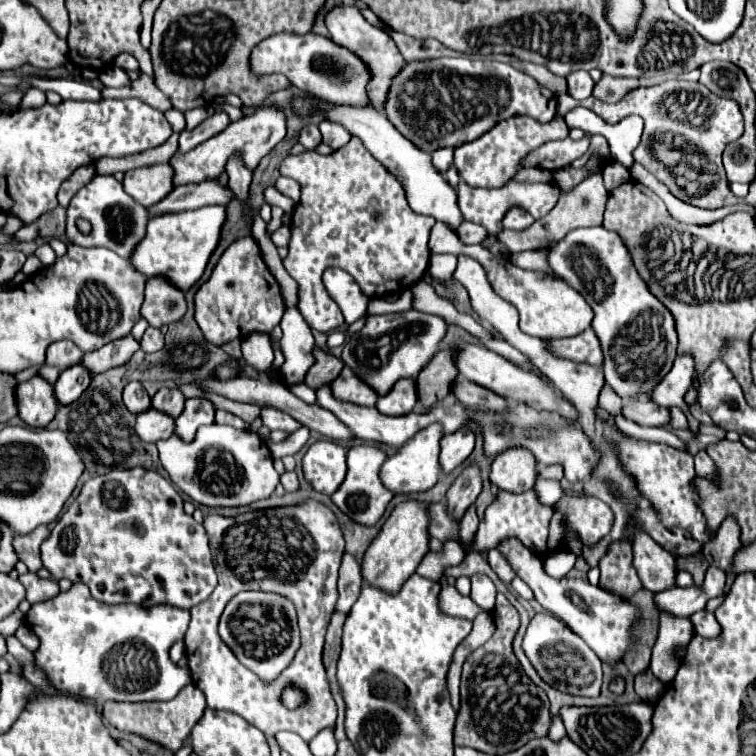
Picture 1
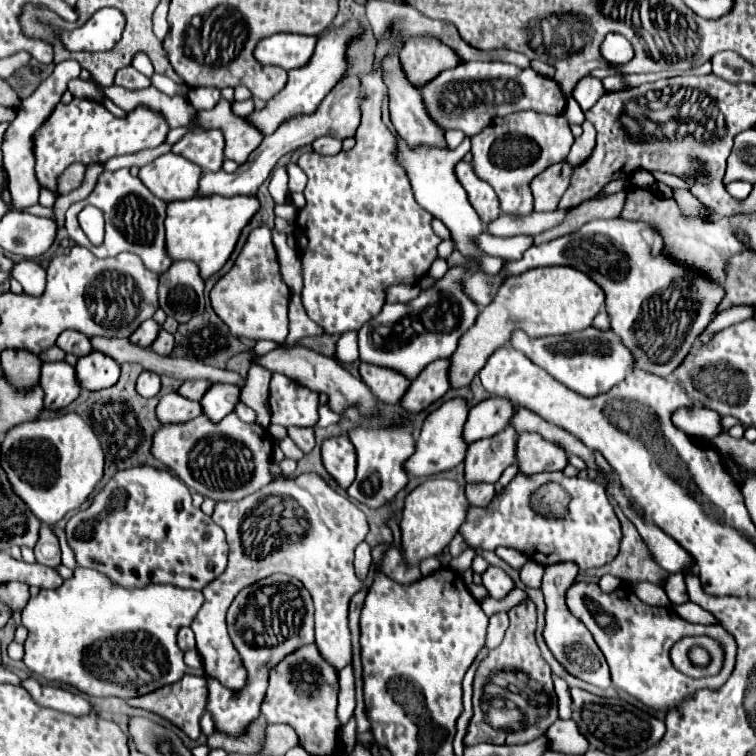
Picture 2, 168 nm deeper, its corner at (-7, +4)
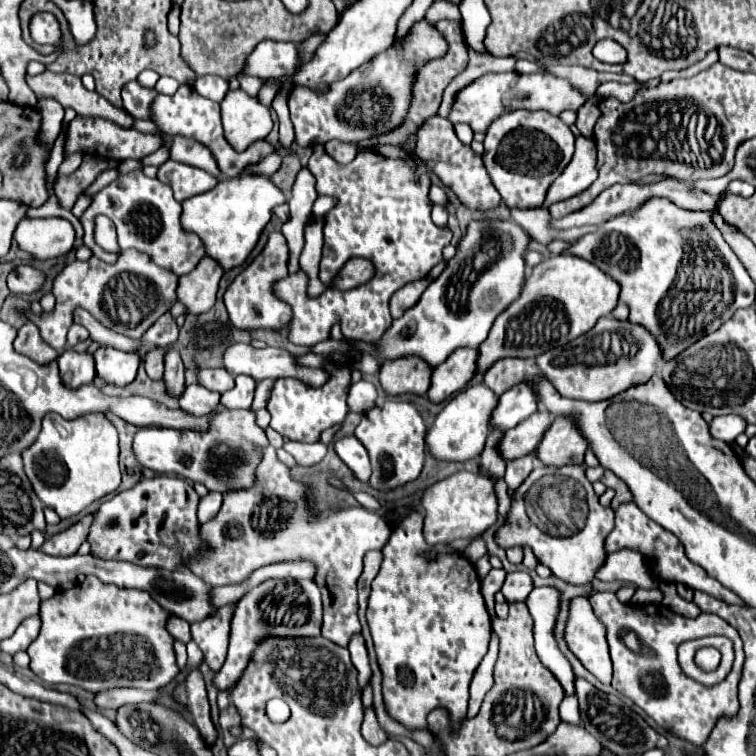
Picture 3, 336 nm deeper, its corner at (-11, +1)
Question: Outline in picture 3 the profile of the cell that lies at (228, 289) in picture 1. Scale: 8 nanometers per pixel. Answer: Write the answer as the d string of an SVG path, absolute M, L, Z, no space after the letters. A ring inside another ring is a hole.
M271 233L265 249L233 279L233 283L227 287L223 301L229 313L231 323L237 329L253 331L253 329L269 329L269 331L281 331L291 323L293 311L289 303L281 301L275 295L275 283L287 277L287 243L283 233Z

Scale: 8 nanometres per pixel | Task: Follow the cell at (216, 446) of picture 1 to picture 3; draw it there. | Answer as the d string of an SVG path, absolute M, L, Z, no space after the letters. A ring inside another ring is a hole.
M249 409L215 413L205 431L167 427L139 429L133 441L135 455L143 467L157 473L175 473L219 493L251 489L257 481L255 471L267 445L265 431L255 423L255 415Z

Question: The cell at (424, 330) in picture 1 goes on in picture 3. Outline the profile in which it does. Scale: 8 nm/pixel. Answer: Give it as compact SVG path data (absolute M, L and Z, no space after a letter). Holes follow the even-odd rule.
M473 221L467 227L467 235L459 243L457 255L449 261L445 271L431 281L431 285L423 291L421 299L407 309L399 319L393 319L393 323L385 329L385 333L379 337L379 341L373 341L377 353L387 361L399 359L399 357L419 357L427 365L437 367L443 363L455 349L459 347L479 347L495 317L519 295L521 285L525 281L525 263L523 253L527 251L527 233L515 223L515 221Z

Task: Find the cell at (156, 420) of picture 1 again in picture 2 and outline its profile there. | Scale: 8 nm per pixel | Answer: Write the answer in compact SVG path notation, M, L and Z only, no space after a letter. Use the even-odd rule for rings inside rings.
M171 392L171 394L163 396L159 406L157 406L157 416L163 424L167 424L167 422L187 422L187 420L199 416L201 412L203 412L203 408L199 406L199 402L183 398L177 392Z

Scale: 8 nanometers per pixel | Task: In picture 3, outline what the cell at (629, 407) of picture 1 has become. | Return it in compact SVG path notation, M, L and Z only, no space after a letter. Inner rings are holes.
M719 415L719 417L713 417L713 421L709 423L709 429L715 439L733 443L735 437L745 431L745 421L737 415Z

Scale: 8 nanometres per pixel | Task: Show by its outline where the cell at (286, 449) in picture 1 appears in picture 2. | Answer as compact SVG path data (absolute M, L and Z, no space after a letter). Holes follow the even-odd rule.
M323 404L323 406L319 406L319 422L317 422L317 426L331 426L331 424L337 424L339 420L341 420L341 414L339 412L335 412L335 410L331 410L327 404Z

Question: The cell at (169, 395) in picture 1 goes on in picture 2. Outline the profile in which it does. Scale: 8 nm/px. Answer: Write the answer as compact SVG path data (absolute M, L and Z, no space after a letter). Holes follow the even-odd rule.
M187 380L179 388L179 394L185 398L191 398L191 400L199 400L207 392L207 388L211 388L209 380Z

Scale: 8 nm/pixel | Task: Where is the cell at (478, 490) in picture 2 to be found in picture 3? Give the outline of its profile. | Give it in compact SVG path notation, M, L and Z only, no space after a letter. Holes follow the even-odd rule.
M493 429L487 437L487 445L485 445L483 453L479 455L479 467L483 469L483 475L489 477L491 481L501 479L505 473L505 461L495 453L495 443L499 441L499 435L503 437L503 431Z

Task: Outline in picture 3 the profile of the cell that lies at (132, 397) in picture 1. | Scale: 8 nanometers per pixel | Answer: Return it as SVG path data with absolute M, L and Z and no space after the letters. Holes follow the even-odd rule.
M151 349L145 357L145 371L153 381L163 379L163 355L165 355L163 349Z

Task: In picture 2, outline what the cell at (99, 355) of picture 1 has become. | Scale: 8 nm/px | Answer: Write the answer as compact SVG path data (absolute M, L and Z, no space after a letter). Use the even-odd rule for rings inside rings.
M149 318L149 320L145 320L145 322L131 334L131 342L141 344L141 346L151 346L153 340L157 338L159 330L161 330L161 326L159 326L153 318Z

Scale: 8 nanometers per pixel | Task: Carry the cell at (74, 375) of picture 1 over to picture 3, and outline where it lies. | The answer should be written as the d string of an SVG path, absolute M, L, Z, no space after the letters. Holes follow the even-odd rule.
M99 347L93 353L93 357L95 357L97 377L103 379L107 385L117 385L117 387L129 385L135 379L137 367L141 363L141 359L133 353L123 353L107 347Z

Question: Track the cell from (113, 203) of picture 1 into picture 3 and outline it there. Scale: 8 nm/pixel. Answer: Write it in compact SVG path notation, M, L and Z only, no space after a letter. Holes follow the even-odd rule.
M141 169L131 171L127 175L119 175L117 181L101 189L87 211L81 215L83 225L83 245L87 245L95 257L99 257L105 263L115 263L125 249L137 249L147 253L159 267L173 271L177 277L189 273L195 269L199 259L203 257L203 243L193 233L183 233L181 223L181 203L173 199L173 189L159 179L149 179L143 175ZM95 215L107 215L115 227L117 227L117 239L119 239L119 251L107 253L93 241L93 219Z

